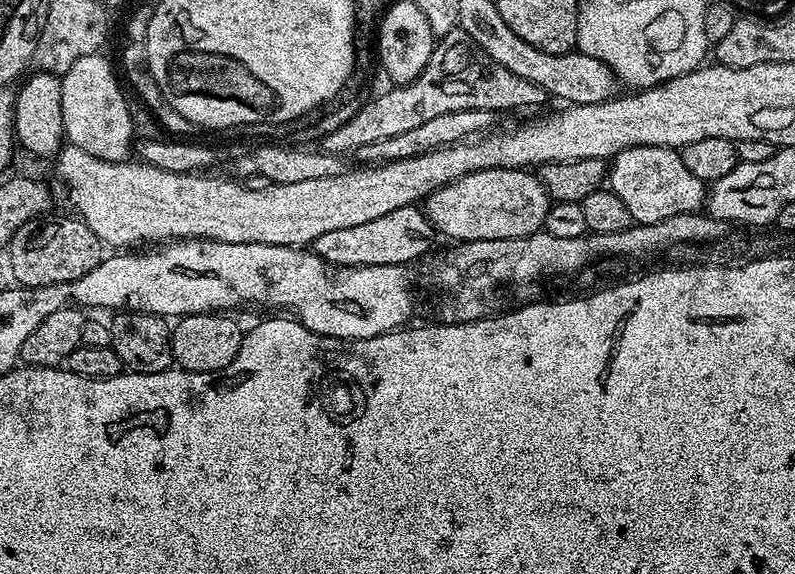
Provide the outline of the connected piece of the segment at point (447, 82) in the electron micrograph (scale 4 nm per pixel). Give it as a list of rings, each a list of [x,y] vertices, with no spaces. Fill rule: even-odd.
[[[453,30],[435,41],[430,60],[416,81],[401,87],[392,86],[388,90],[374,97],[369,104],[368,101],[361,103],[358,114],[354,114],[346,126],[338,126],[334,134],[326,134],[322,142],[323,151],[350,154],[358,146],[368,146],[381,138],[394,138],[394,134],[406,134],[406,130],[415,130],[441,114],[458,110],[486,110],[503,114],[515,108],[536,108],[550,100],[542,86],[526,82],[526,78],[518,78],[518,74],[510,74],[506,66],[498,66],[486,50],[476,45],[470,34],[459,30]]]

